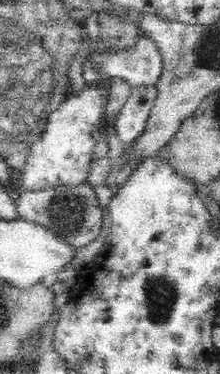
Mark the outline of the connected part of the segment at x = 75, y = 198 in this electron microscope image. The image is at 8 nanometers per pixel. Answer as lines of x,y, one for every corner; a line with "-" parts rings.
89,181
77,185
59,184
39,191
26,191
19,196
17,206
19,218
47,228
74,252
91,245
101,235
104,208

